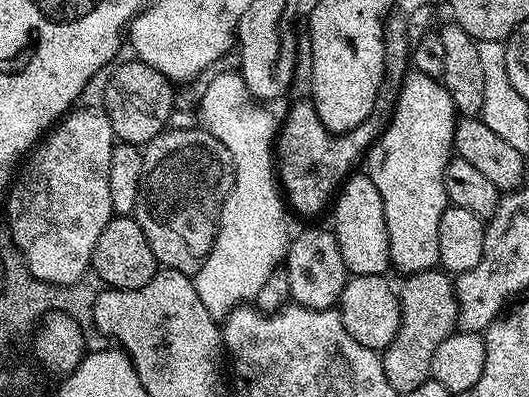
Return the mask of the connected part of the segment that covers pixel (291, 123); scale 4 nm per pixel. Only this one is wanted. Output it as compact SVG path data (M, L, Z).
M383 81L368 119L342 134L331 134L324 128L311 99L304 98L291 106L276 138L276 166L287 205L293 211L316 216L331 205L342 183L355 169L354 164L374 145L393 114L391 105L384 107L387 96Z

